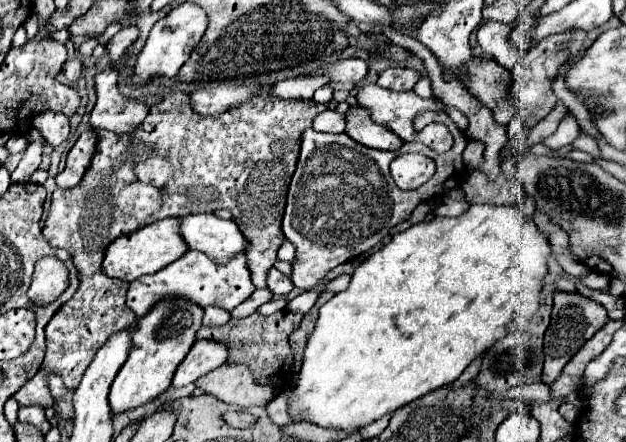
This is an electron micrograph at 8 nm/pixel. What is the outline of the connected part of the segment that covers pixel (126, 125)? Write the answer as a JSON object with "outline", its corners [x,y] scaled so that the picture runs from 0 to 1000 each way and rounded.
{"outline":[[[185,156],[155,170],[155,238],[142,260],[149,292],[168,292],[187,305],[209,305],[235,265],[238,238],[222,224],[198,219],[188,204]]]}

